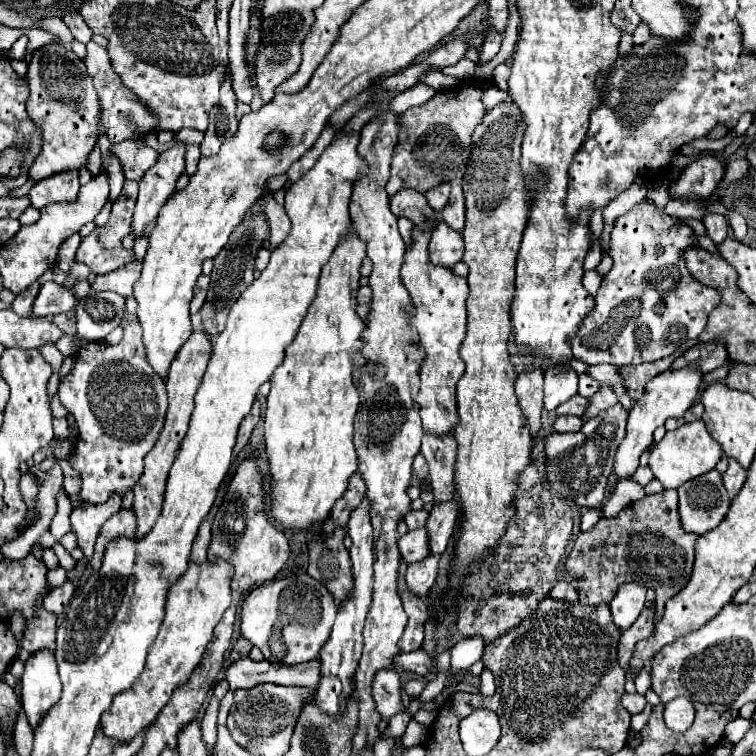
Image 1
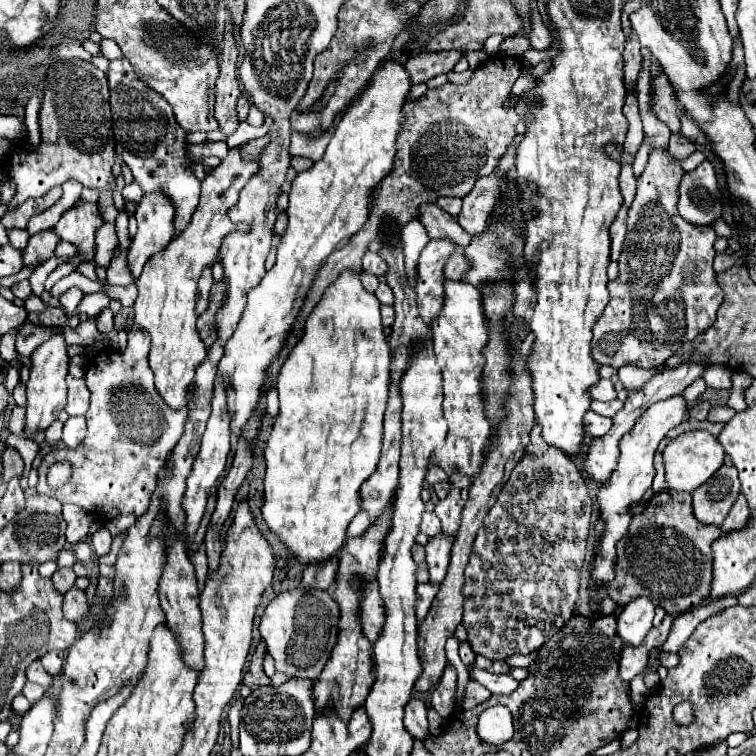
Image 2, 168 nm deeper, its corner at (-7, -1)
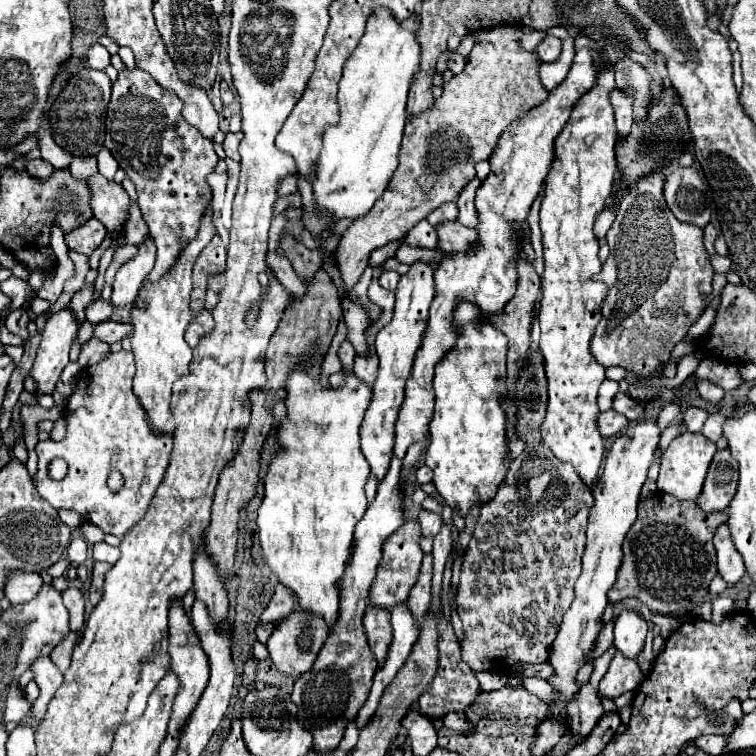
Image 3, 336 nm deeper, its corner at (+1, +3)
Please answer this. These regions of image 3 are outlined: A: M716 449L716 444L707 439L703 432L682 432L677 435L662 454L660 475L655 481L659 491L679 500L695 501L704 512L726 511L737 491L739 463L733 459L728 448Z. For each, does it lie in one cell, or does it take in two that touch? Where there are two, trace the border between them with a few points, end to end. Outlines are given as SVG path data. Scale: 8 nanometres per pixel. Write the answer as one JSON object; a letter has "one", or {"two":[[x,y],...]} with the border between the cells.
{"A":{"two":[[717,451],[709,462],[701,491],[696,500]]}}

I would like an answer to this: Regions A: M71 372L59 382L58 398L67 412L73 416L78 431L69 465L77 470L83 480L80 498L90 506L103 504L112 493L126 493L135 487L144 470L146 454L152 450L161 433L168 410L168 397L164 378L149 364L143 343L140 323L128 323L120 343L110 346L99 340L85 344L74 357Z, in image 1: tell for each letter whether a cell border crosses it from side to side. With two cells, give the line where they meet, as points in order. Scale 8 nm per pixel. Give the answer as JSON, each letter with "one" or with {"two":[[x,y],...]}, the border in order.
{"A":"one"}

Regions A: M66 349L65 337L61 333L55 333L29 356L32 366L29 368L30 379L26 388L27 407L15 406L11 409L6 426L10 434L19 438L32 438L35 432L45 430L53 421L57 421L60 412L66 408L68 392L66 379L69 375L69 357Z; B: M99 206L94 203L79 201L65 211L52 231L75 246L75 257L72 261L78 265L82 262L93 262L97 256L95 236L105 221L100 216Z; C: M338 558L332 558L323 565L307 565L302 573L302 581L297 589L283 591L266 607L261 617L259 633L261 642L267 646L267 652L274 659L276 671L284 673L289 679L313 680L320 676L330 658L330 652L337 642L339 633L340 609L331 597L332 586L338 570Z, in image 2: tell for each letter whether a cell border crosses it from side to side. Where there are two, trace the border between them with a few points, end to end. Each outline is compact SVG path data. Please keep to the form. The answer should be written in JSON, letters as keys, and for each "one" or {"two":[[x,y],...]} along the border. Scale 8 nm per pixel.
{"A":{"two":[[25,408],[24,432],[27,437]]},"B":"one","C":{"two":[[300,586],[315,587],[319,590],[328,589],[330,591]]}}

